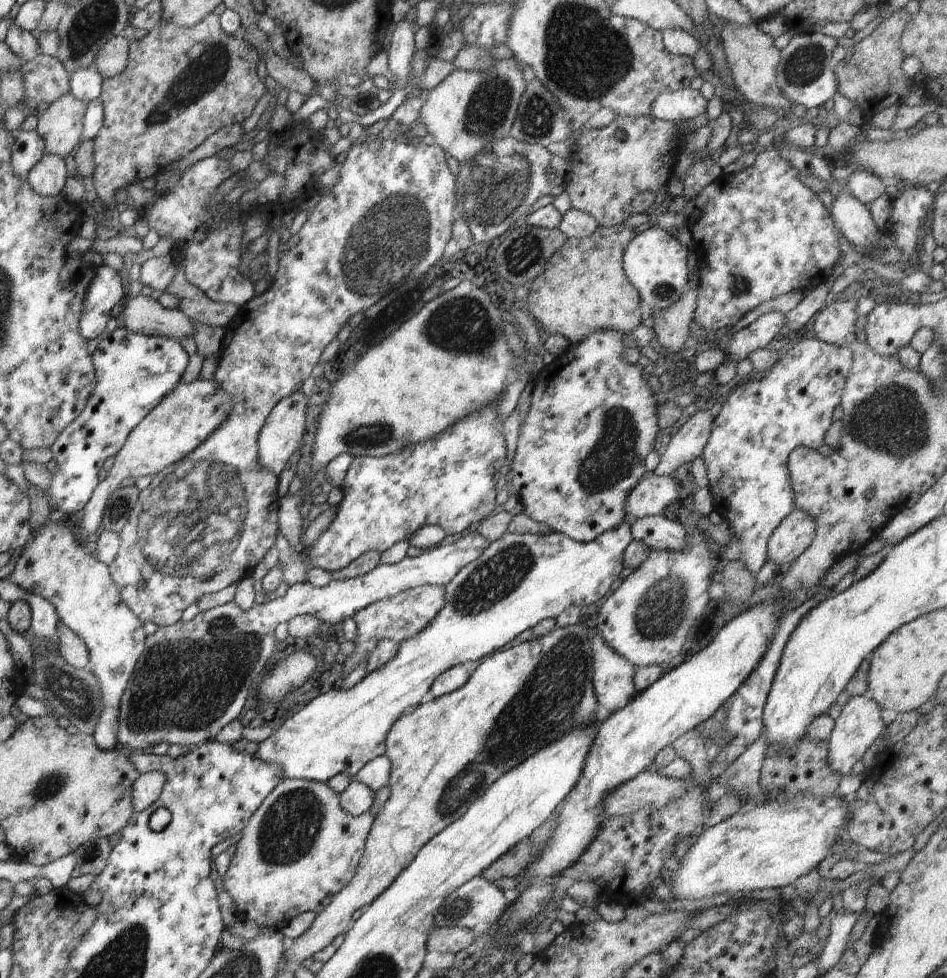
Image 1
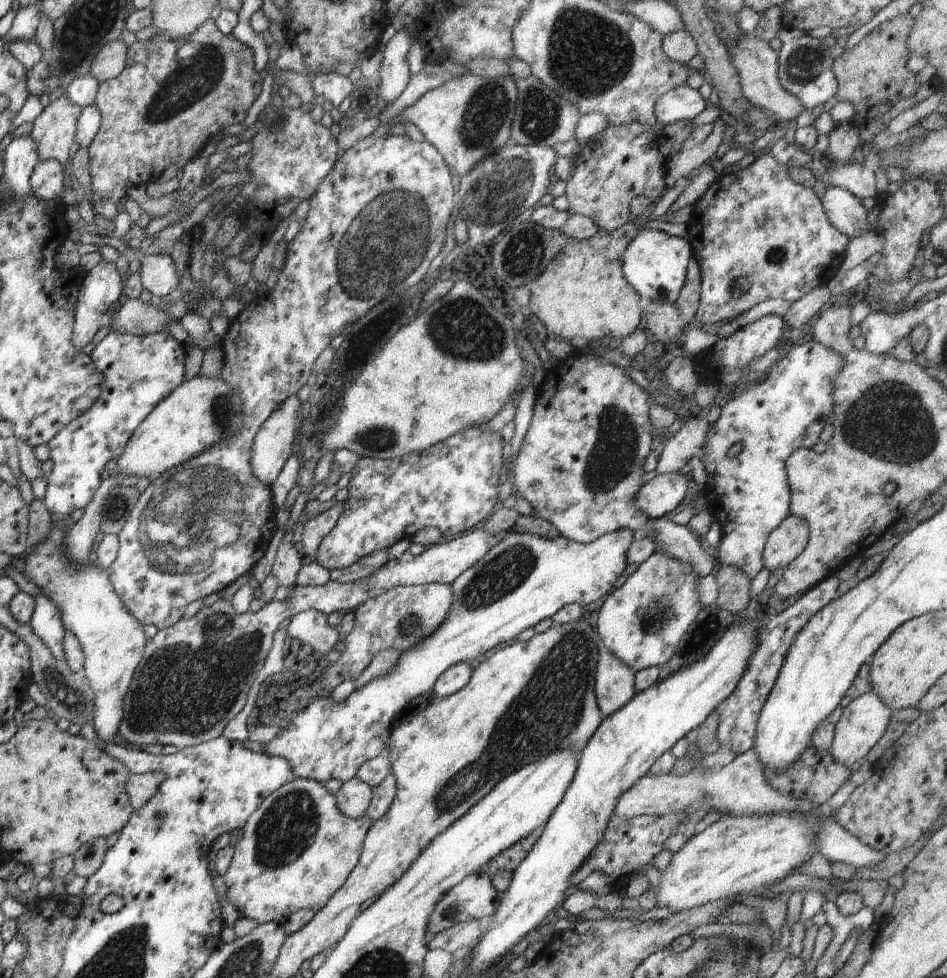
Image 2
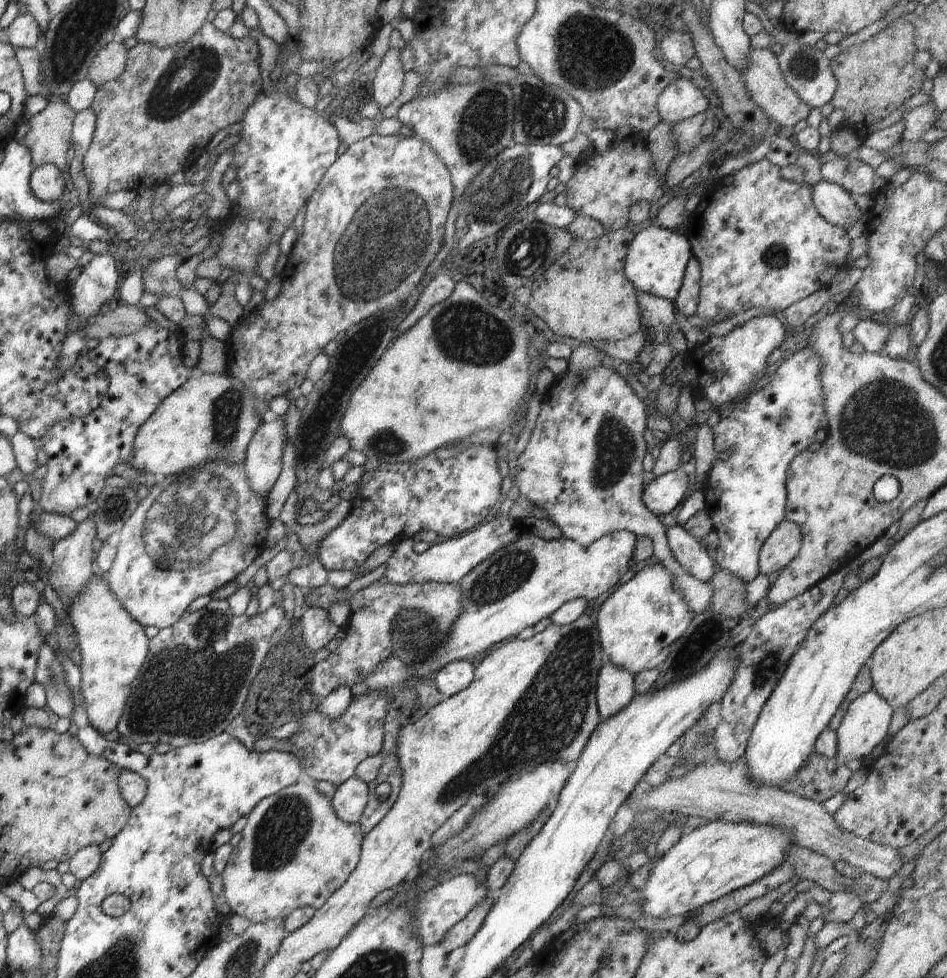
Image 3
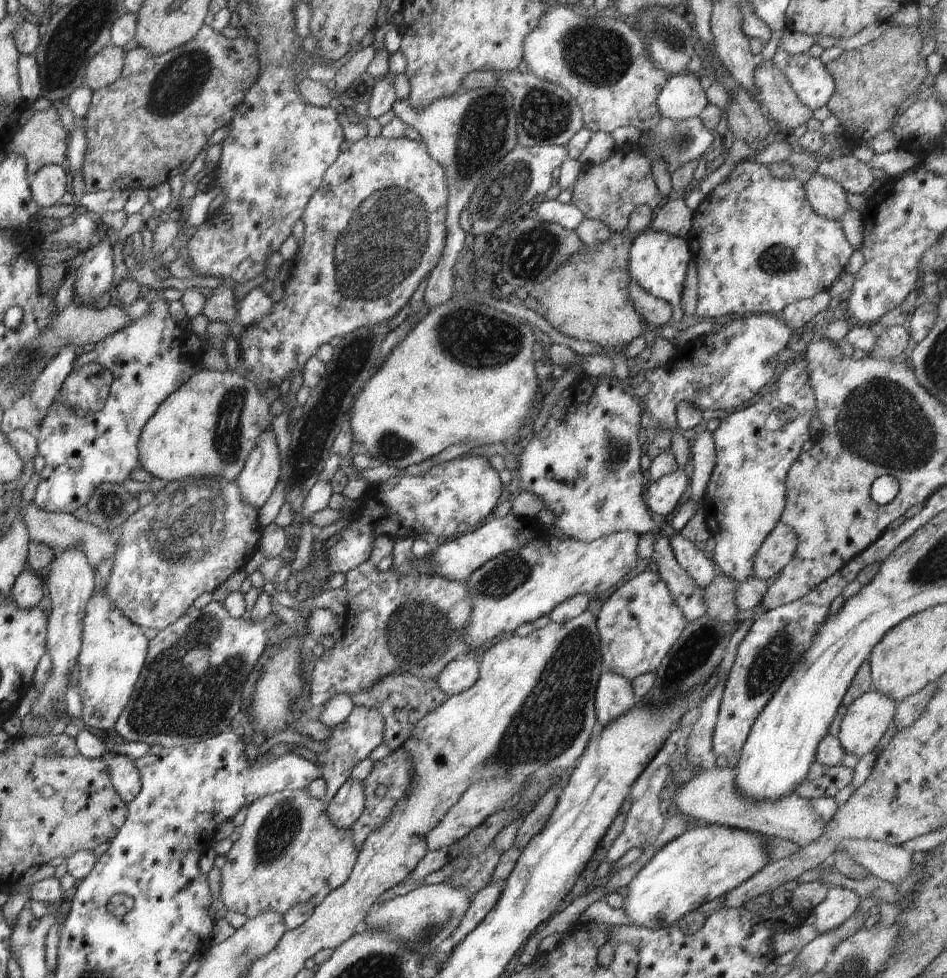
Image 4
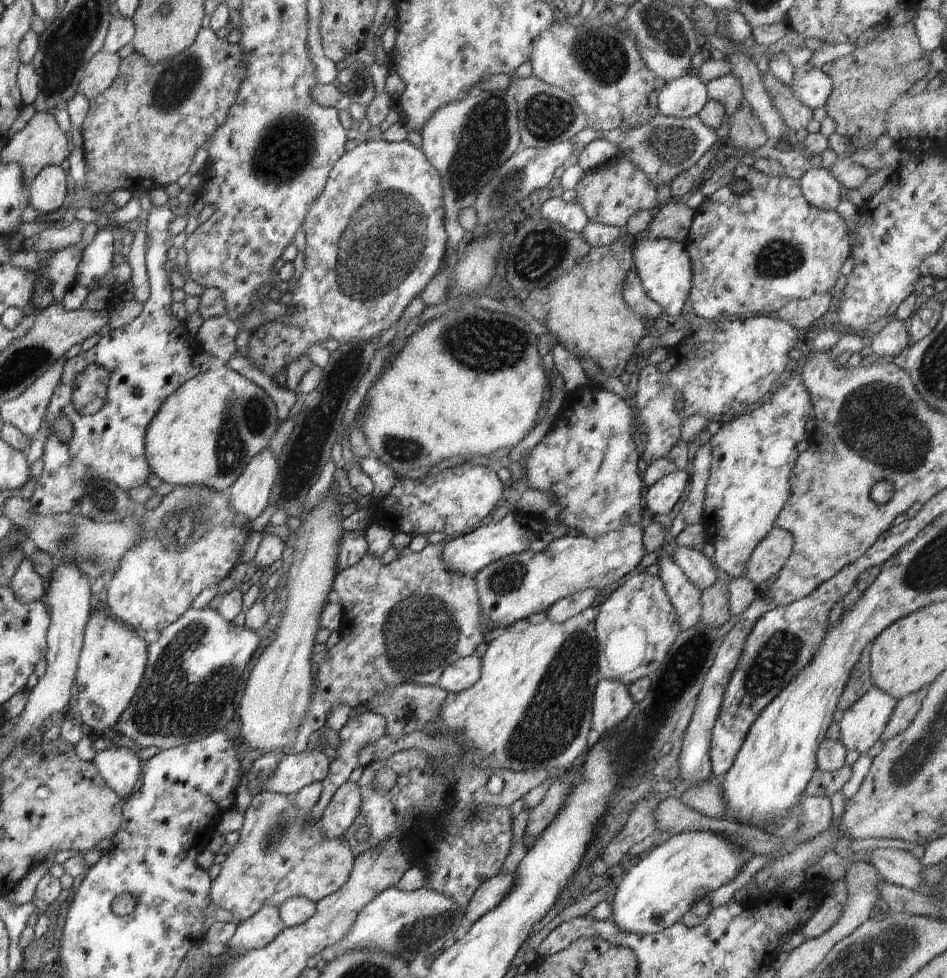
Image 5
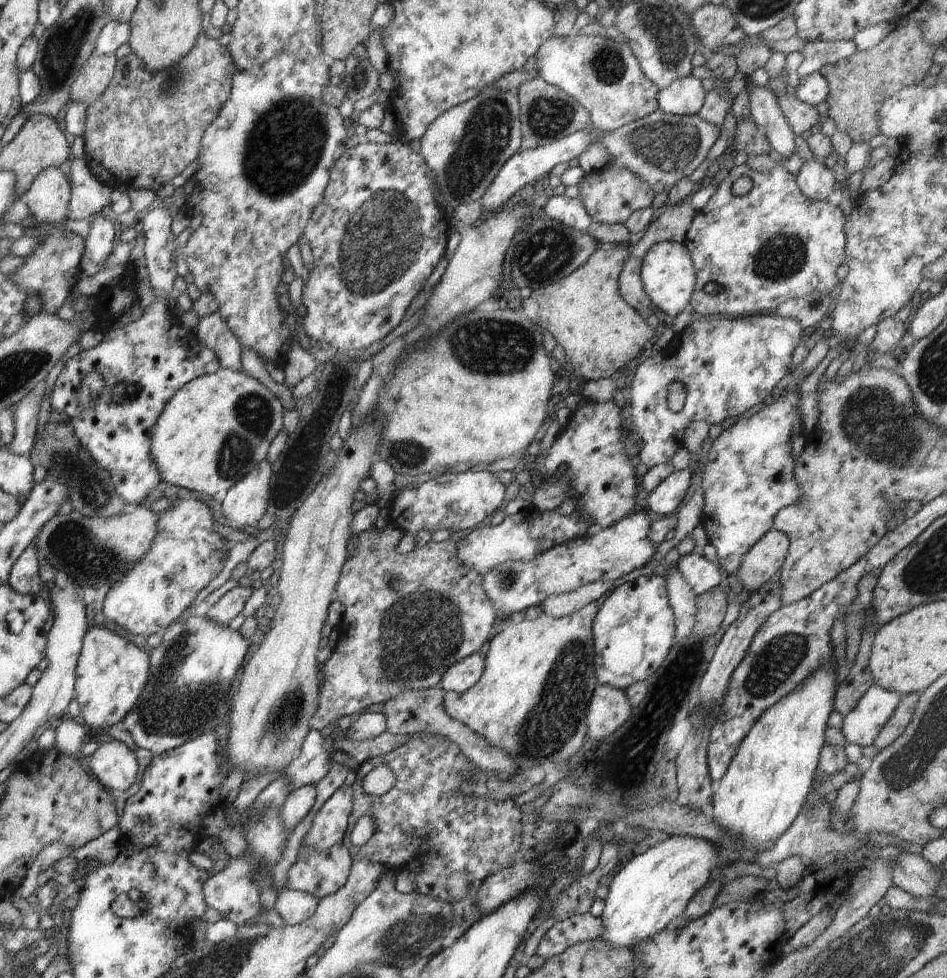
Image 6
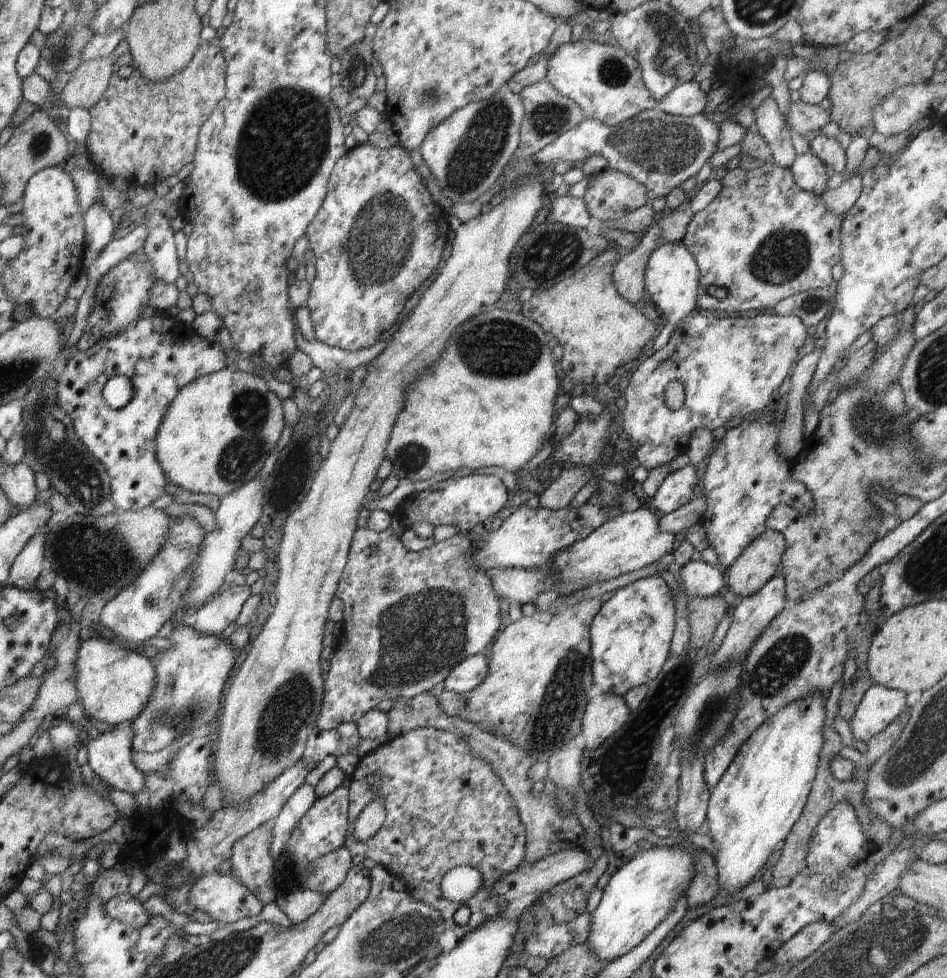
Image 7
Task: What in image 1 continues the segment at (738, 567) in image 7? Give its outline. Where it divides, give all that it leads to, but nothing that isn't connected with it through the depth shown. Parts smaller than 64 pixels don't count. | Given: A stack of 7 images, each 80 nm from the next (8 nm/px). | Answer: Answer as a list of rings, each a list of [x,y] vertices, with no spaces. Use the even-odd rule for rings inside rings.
[[[794,509],[772,531],[767,542],[768,561],[774,562],[777,570],[794,562],[813,542],[816,523],[804,509]]]

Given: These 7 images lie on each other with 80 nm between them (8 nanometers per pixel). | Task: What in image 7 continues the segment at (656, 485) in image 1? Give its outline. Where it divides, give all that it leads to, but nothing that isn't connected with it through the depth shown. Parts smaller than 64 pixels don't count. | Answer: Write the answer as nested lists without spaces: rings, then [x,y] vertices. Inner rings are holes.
[[[689,464],[670,473],[652,497],[657,513],[667,515],[689,502],[698,482],[695,466]]]

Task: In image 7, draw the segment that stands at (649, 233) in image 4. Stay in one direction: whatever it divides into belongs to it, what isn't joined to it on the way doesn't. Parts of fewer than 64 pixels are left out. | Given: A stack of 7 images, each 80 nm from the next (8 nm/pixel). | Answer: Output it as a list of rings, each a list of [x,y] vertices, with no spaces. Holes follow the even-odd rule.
[[[682,242],[664,243],[656,247],[647,260],[644,280],[647,301],[660,308],[665,320],[677,323],[697,309],[699,268]]]

